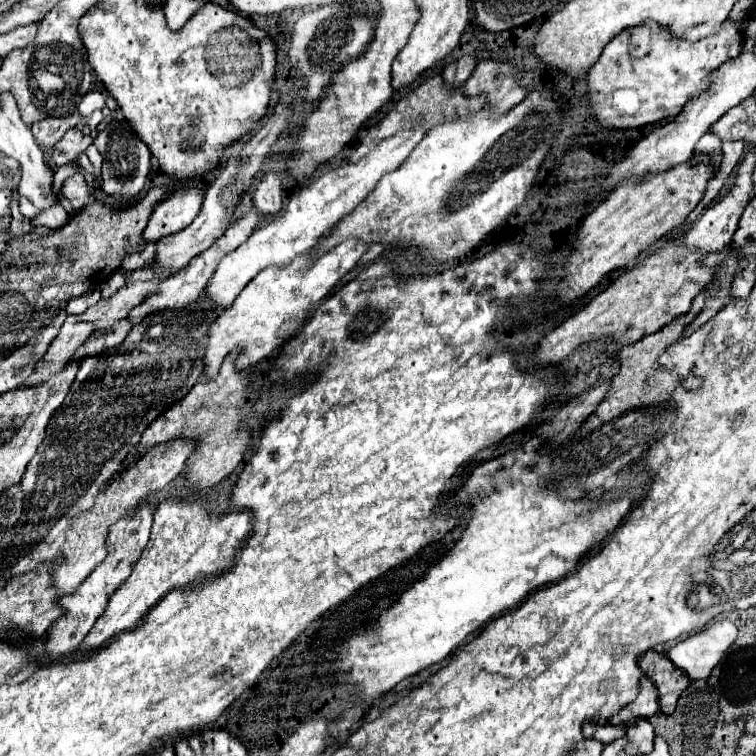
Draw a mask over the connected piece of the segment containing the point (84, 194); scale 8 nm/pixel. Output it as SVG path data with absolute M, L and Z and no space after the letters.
M75 173L75 175L67 177L67 179L63 181L61 193L63 193L65 199L69 199L69 203L71 203L75 209L81 209L83 205L87 205L87 199L93 201L93 195L91 195L87 183L83 181L83 175L81 175L81 173Z

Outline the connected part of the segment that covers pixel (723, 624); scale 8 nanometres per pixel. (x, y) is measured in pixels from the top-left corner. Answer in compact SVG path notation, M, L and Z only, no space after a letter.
M717 621L709 625L707 629L687 637L685 641L679 641L667 651L667 659L681 671L689 675L689 679L705 679L713 671L713 667L719 663L719 655L723 655L731 643L737 639L737 627L731 621Z

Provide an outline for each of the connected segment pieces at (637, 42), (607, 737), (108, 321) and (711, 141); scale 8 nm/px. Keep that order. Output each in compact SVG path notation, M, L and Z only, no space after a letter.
M731 19L721 25L719 33L697 43L677 39L653 21L625 29L605 45L599 61L587 75L591 115L603 129L635 129L677 117L691 97L709 87L715 69L739 57L741 43L743 35Z
M599 725L599 727L595 727L595 733L593 733L593 739L601 741L603 745L611 743L619 737L625 737L625 727L623 725Z
M135 281L135 283L127 283L113 297L109 297L107 301L99 301L97 305L93 305L85 313L81 313L79 321L93 323L97 331L107 331L107 329L113 327L115 321L125 319L127 313L135 305L139 305L143 301L143 297L147 293L151 293L151 289L155 289L155 285L159 285L159 283L161 281Z
M710 131L701 137L693 151L693 156L704 163L707 163L709 159L713 159L712 162L717 164L721 159L721 155L722 141L717 135L711 134Z

